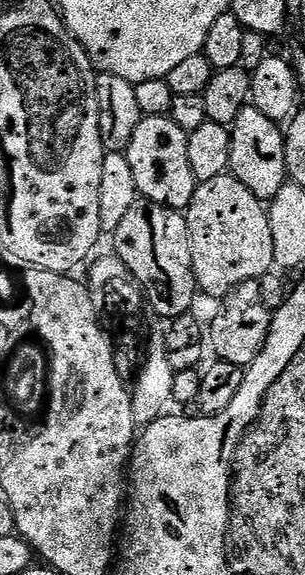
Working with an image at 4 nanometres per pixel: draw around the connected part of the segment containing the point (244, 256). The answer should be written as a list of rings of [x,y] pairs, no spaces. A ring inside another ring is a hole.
[[[223,175],[201,182],[184,216],[190,229],[198,287],[203,294],[225,298],[239,285],[258,281],[269,269],[275,268],[276,242],[272,239],[267,206],[240,179]]]

